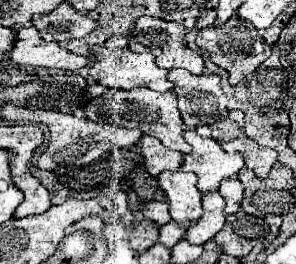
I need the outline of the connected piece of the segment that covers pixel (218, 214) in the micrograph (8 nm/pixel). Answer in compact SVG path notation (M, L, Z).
M208 192L202 196L204 214L198 222L188 228L186 240L190 244L204 244L206 240L214 238L214 234L224 226L224 198L218 192Z

